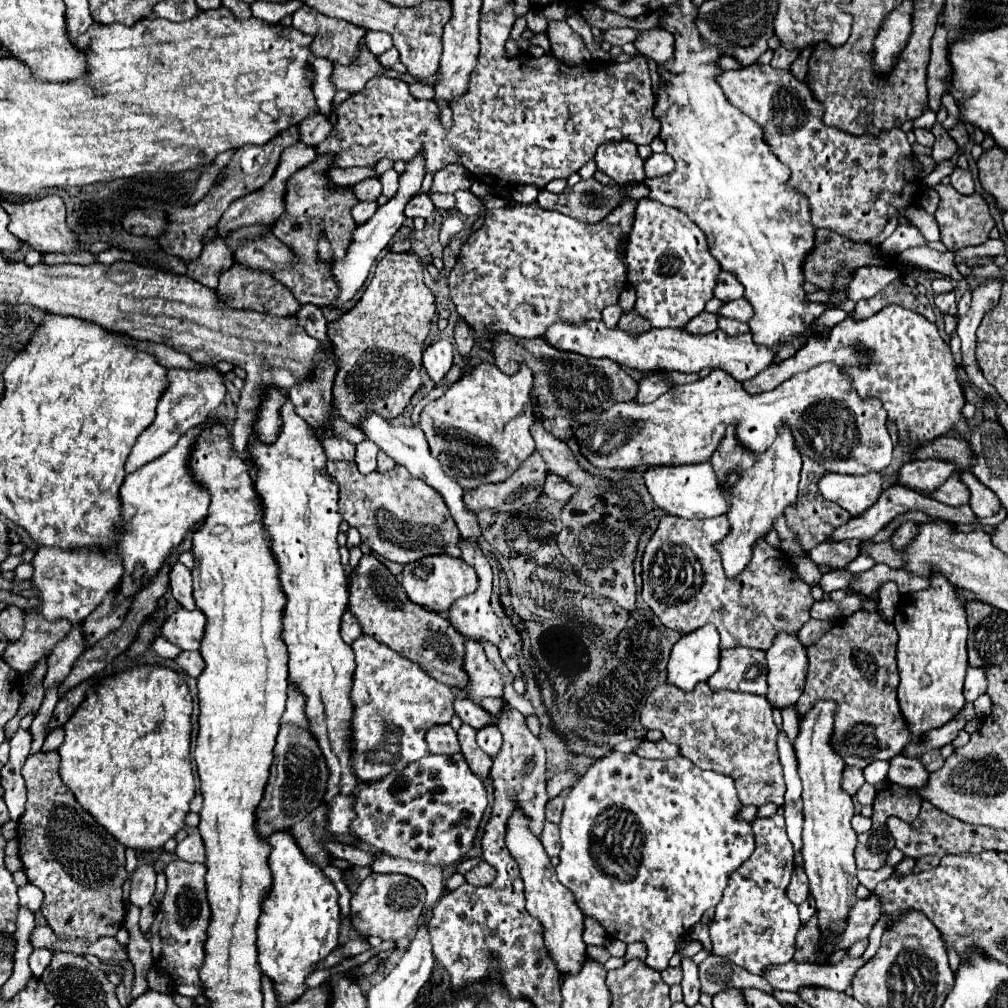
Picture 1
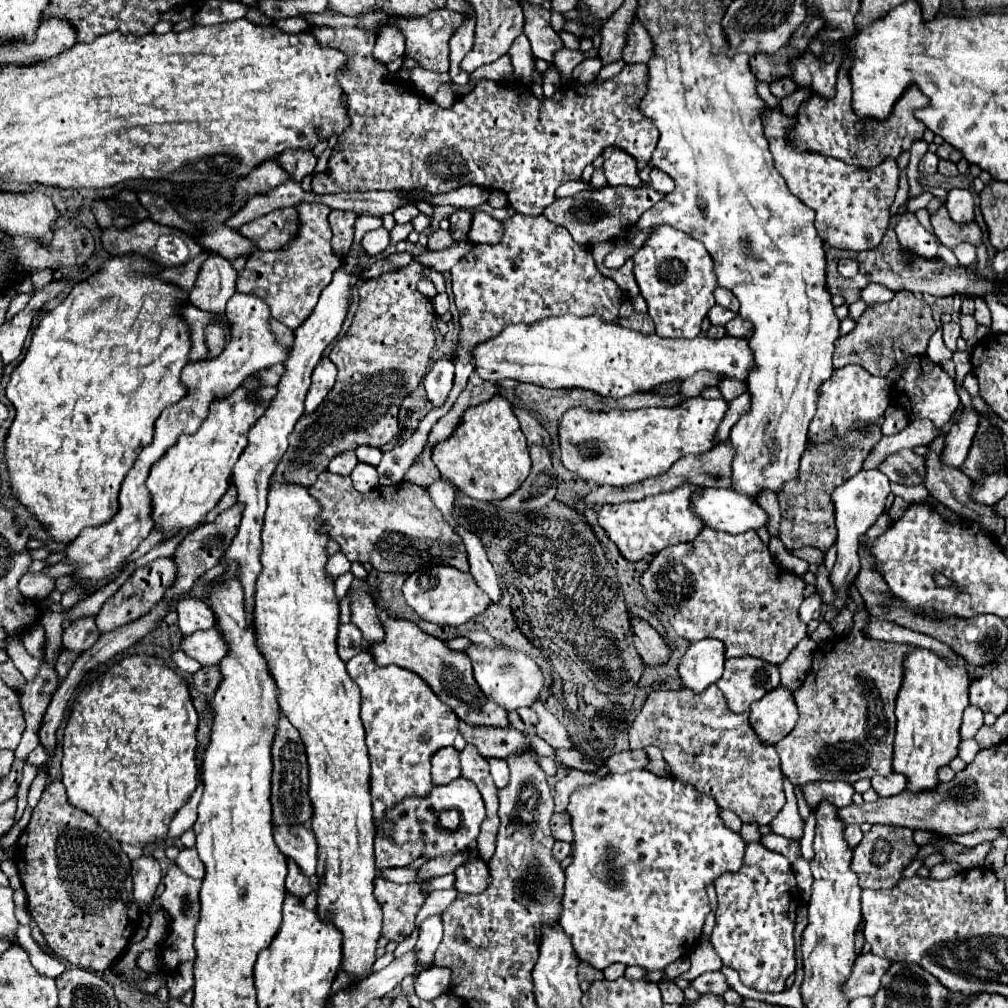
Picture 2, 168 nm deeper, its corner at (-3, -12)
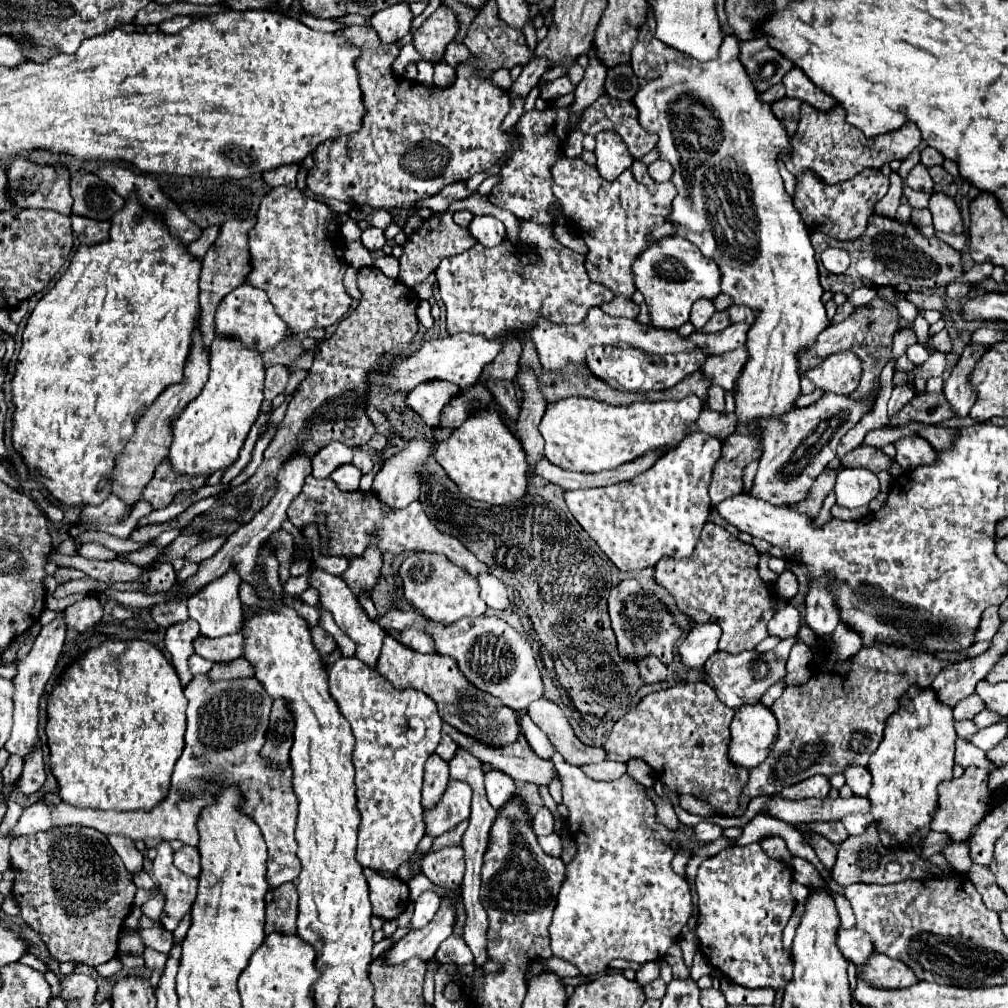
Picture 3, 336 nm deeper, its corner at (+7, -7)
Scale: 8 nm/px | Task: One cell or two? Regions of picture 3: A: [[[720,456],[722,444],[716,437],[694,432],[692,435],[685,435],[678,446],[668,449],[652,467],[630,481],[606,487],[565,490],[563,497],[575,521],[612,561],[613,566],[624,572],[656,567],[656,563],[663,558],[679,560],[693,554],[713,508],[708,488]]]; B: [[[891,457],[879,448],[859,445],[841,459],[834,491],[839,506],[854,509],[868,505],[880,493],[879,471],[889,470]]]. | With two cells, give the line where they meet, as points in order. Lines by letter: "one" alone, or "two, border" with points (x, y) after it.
A: one
B: two, border (841, 467), (864, 467), (869, 468), (876, 474)

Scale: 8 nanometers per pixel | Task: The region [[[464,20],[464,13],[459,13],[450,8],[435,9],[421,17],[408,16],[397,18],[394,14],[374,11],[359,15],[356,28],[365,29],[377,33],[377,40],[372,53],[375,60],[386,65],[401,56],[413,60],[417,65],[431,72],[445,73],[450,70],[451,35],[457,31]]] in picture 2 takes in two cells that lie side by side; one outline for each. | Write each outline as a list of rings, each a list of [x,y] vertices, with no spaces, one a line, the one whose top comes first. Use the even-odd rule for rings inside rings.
[[[443,7],[435,9],[429,14],[421,17],[408,16],[397,18],[394,14],[374,11],[359,15],[356,28],[365,29],[369,32],[379,33],[380,29],[392,26],[403,33],[405,38],[404,57],[413,60],[417,65],[431,72],[445,73],[450,70],[450,47],[451,35],[457,31],[464,20],[464,13],[459,13],[450,8]]]
[[[386,26],[377,33],[377,40],[372,53],[375,60],[380,64],[386,65],[397,58],[404,56],[405,38],[403,33],[392,26]]]

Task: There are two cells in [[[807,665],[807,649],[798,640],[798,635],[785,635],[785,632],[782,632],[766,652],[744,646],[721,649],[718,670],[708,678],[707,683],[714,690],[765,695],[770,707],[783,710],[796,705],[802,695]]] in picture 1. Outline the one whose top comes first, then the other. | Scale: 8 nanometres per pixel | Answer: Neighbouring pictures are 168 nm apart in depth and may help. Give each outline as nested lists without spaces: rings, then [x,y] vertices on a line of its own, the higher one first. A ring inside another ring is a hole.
[[[778,634],[766,651],[768,672],[766,701],[773,708],[796,705],[802,695],[807,674],[807,649],[798,635]]]
[[[736,646],[721,649],[719,667],[707,683],[714,690],[765,695],[768,666],[766,652]]]

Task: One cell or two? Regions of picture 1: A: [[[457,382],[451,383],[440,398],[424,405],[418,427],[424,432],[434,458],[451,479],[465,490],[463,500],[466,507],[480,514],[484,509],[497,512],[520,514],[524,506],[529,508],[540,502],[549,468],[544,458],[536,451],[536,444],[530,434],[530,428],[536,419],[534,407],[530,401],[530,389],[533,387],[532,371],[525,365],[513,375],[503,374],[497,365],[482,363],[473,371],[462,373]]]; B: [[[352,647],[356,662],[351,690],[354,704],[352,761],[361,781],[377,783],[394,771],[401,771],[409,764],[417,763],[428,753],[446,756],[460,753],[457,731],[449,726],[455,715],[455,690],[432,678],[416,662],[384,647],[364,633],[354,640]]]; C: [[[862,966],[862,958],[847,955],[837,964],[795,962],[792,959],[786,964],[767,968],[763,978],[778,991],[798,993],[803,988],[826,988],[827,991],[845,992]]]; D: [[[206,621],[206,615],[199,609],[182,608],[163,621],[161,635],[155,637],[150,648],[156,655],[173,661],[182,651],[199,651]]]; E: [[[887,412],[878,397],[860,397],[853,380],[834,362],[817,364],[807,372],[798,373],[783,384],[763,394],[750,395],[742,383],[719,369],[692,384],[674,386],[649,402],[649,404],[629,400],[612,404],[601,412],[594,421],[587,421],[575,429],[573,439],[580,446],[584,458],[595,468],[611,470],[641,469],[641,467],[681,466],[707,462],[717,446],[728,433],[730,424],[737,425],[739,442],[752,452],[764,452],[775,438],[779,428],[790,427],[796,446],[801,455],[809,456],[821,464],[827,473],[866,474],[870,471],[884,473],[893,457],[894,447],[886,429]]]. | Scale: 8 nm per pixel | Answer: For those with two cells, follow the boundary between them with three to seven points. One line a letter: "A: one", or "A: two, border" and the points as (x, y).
A: two, border (535, 451), (502, 481), (477, 485), (465, 491)
B: two, border (448, 725), (434, 725), (425, 734), (424, 738), (429, 752)
C: one
D: two, border (160, 635), (163, 635), (182, 650)
E: one

